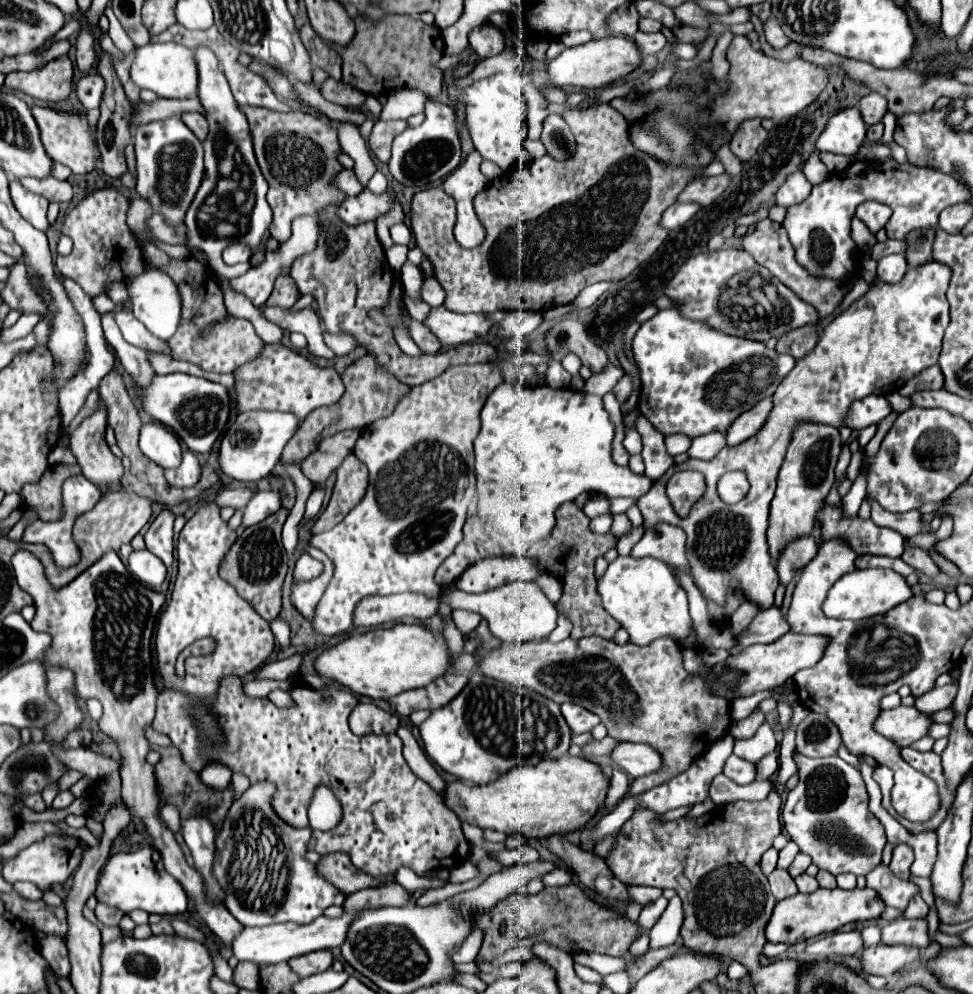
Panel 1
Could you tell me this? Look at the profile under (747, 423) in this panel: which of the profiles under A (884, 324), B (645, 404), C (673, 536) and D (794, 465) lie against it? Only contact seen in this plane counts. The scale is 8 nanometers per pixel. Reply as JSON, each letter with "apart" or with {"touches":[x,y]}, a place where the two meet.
{"A":{"touches":[759,427]},"B":{"touches":[745,410]},"C":"apart","D":"apart"}

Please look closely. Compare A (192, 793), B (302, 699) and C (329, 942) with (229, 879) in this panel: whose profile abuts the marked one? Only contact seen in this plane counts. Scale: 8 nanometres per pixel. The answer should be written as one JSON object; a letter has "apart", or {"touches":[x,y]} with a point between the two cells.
{"A":{"touches":[225,817]},"B":{"touches":[274,810]},"C":{"touches":[283,922]}}

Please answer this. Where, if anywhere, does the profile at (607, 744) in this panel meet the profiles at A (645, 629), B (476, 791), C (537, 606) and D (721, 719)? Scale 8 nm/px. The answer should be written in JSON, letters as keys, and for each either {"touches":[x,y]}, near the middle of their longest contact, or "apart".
{"A":"apart","B":{"touches":[592,762]},"C":"apart","D":{"touches":[613,738]}}

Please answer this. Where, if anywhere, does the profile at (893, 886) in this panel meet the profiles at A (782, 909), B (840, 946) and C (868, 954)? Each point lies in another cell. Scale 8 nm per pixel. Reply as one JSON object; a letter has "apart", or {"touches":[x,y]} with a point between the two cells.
{"A":{"touches":[876,895]},"B":"apart","C":"apart"}

